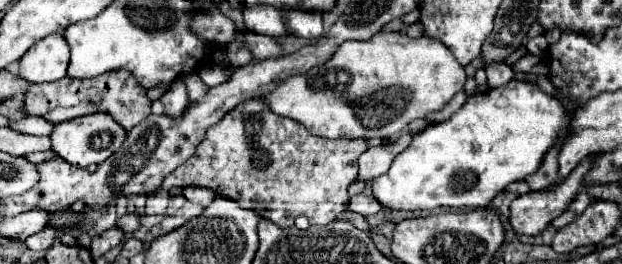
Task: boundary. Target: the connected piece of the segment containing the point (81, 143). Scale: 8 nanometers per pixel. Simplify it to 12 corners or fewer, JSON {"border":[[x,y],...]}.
{"border":[[94,113],[54,125],[50,151],[74,167],[106,161],[126,131]]}

